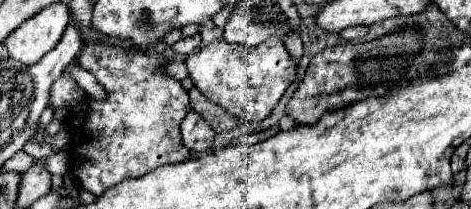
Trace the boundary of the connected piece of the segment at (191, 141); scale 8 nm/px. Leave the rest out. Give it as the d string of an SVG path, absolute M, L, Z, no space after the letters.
M190 110L182 120L182 140L192 152L208 152L214 142L214 130L198 112Z

